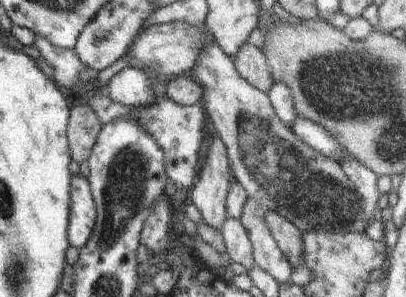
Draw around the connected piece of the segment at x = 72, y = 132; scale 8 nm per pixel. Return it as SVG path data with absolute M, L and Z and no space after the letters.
M86 103L71 105L67 126L71 160L81 164L89 159L101 128L100 121L90 105Z

